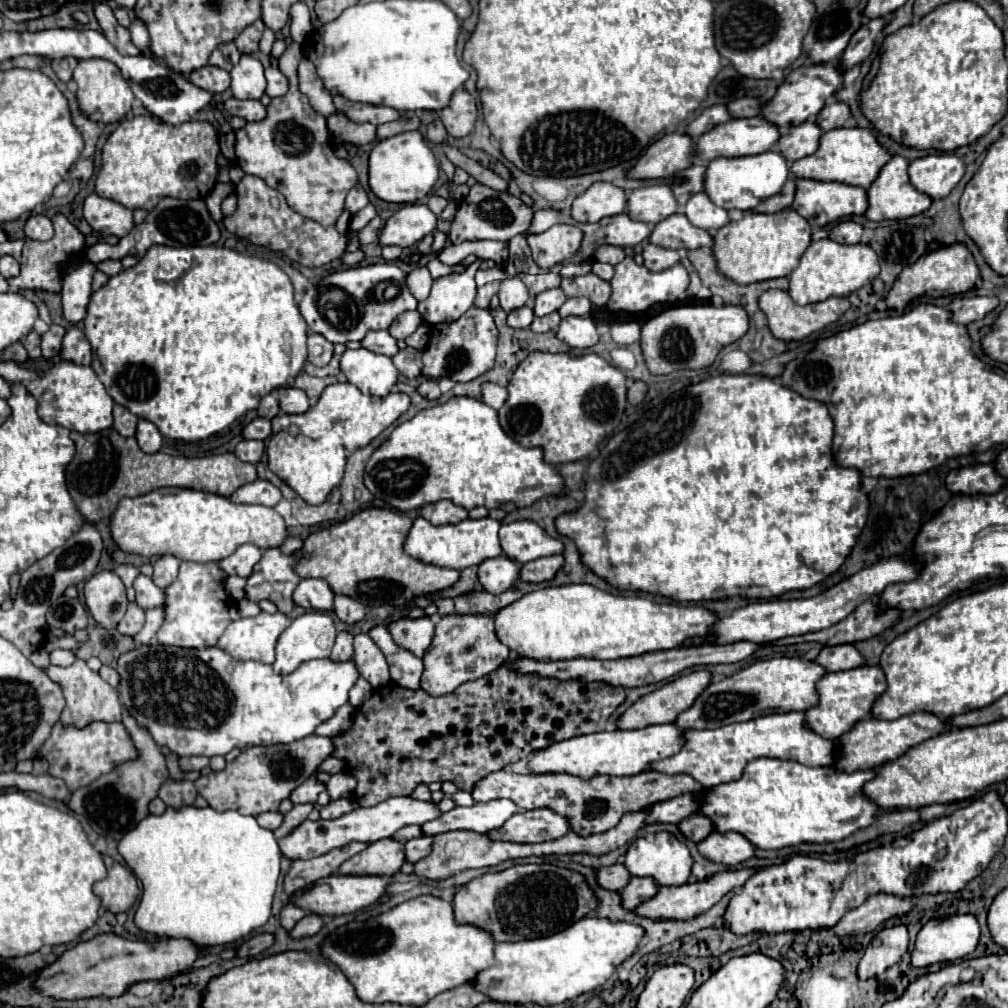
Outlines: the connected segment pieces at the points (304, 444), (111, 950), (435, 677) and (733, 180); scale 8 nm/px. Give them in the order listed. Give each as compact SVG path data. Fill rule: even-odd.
M334 383L328 385L318 403L312 405L306 413L302 415L276 415L272 419L272 435L266 447L266 455L268 455L268 467L272 473L276 473L280 479L284 479L288 483L288 487L292 487L306 503L310 505L320 505L326 501L328 493L338 487L338 483L342 481L344 475L344 465L346 465L346 455L366 447L372 437L380 435L388 425L392 425L406 409L410 407L410 397L406 393L388 393L386 397L368 397L362 395L354 385L350 383Z
M106 933L64 951L54 963L38 971L32 987L44 997L68 1001L90 997L118 997L132 983L170 979L186 971L188 967L192 967L196 957L200 957L200 953L196 951L194 943L188 943L188 939L160 939L154 943L146 943Z
M446 615L436 623L430 647L424 653L424 673L420 687L430 695L452 693L466 681L474 681L496 671L510 655L494 633L492 615Z
M766 151L766 153L734 157L734 159L718 157L710 161L706 167L704 191L718 207L747 211L754 209L764 199L780 193L786 179L788 179L788 161L778 151Z

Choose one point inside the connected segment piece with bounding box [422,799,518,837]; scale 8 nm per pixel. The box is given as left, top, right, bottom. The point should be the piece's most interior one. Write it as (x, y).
(481, 817)

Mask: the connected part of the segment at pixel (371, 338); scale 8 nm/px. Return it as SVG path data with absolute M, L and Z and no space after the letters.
M368 331L360 343L364 349L368 349L372 353L382 353L386 357L394 357L398 353L396 339L392 335L388 335L388 331Z

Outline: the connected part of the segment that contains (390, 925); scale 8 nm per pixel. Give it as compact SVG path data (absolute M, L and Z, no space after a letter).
M420 895L374 919L338 927L322 939L320 955L344 971L364 1003L390 1001L422 1007L438 993L464 985L478 971L490 967L494 939L474 925L458 925L452 903L434 895Z

